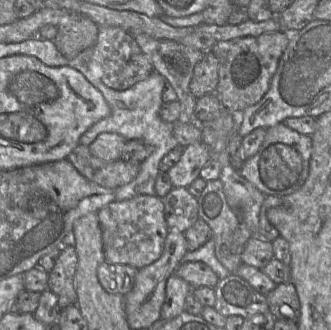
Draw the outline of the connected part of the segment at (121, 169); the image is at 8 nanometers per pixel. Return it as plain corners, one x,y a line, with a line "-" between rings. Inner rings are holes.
81,143
70,152
67,159
88,180
113,189
132,181
137,176
141,164
122,159
101,160
91,154
87,145

